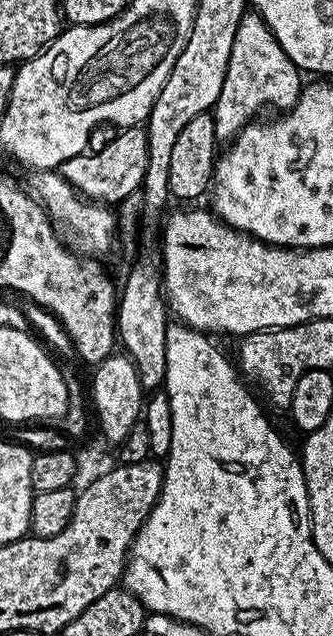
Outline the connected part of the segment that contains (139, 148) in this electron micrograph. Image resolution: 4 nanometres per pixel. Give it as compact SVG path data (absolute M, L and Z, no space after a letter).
M125 127L98 153L86 151L67 159L59 170L61 177L82 197L94 203L120 203L131 191L141 188L147 171L147 135L144 128Z

